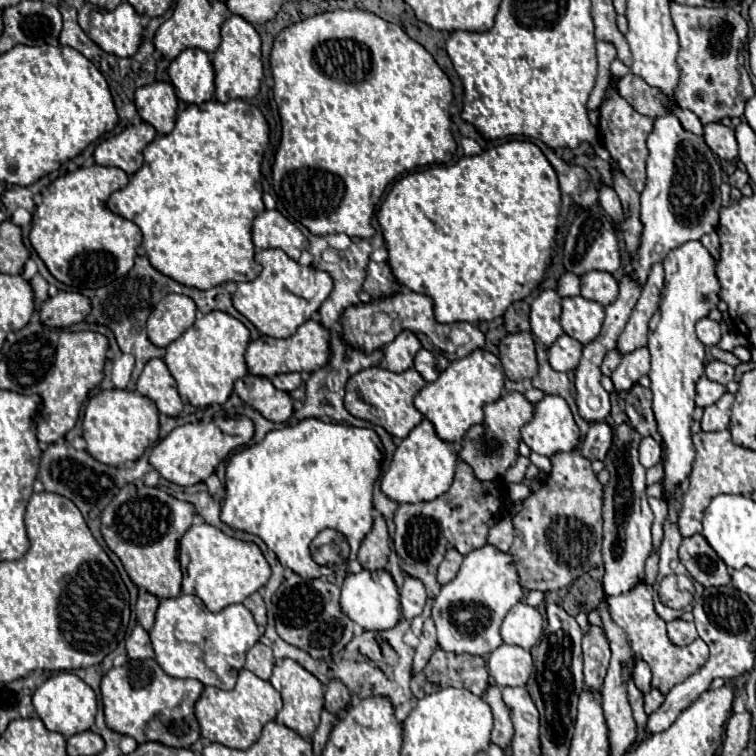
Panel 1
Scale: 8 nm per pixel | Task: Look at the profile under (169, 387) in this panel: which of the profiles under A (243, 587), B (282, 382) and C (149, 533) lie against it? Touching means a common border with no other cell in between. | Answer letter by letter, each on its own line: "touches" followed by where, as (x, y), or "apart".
A: apart
B: apart
C: apart

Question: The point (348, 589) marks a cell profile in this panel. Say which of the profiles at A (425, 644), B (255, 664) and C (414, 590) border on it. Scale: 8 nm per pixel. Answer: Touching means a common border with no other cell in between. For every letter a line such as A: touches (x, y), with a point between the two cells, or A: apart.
A: apart
B: apart
C: touches (399, 602)

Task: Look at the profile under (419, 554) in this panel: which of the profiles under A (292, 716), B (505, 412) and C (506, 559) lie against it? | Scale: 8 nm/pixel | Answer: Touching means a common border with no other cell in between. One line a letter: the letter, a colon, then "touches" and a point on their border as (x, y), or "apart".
A: apart
B: touches (474, 473)
C: touches (474, 549)

